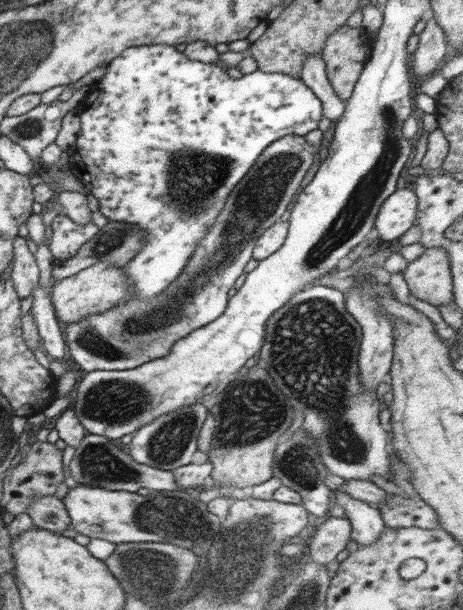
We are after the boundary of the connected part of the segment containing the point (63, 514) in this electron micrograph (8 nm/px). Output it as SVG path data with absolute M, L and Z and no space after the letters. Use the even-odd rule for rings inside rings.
M55 495L34 497L27 513L36 527L58 532L70 528L71 518L65 504Z

